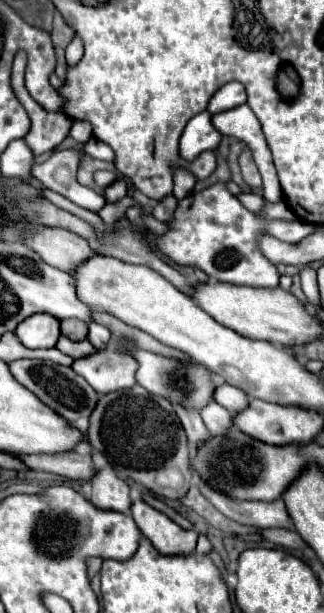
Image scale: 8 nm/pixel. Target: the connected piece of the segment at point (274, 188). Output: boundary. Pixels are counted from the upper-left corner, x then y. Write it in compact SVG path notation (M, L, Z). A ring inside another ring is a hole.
M242 104L234 110L214 114L212 122L220 134L230 136L230 138L238 138L238 140L248 144L248 148L252 150L254 160L260 168L260 174L262 174L264 198L268 202L280 202L282 200L282 188L280 188L280 182L276 176L276 168L272 164L272 154L270 154L268 146L264 146L264 134L260 130L260 122L254 116L252 108L248 104Z

